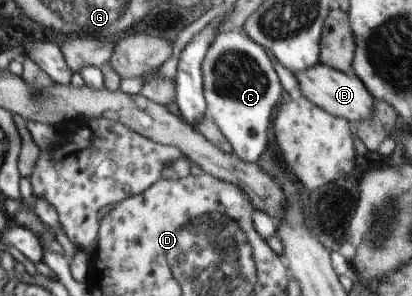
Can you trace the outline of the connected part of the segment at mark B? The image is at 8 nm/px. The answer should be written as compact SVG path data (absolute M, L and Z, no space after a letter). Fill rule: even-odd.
M318 63L311 65L310 68L293 73L293 76L297 79L301 95L329 114L336 117L345 117L346 120L356 123L368 118L372 113L373 97L368 93L363 82L354 74L347 75L340 70Z

